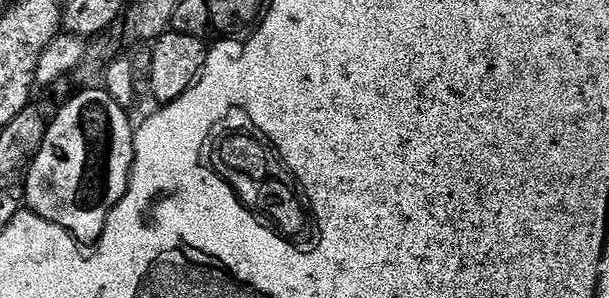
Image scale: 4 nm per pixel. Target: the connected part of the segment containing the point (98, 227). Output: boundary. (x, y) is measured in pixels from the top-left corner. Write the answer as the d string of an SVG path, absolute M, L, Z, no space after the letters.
M89 86L86 92L81 92L74 98L70 104L65 104L57 112L57 117L52 118L45 134L45 140L38 149L36 156L33 157L27 168L29 181L23 184L23 200L27 205L28 211L43 217L47 222L58 224L64 232L70 232L77 243L82 246L96 245L97 241L105 234L105 223L118 202L120 202L122 193L116 192L113 188L104 188L101 184L81 183L85 180L85 175L89 172L89 164L97 172L113 172L117 164L113 161L113 155L116 154L117 148L109 144L113 136L108 132L108 128L125 128L129 124L130 113L111 94L106 92L104 87Z

